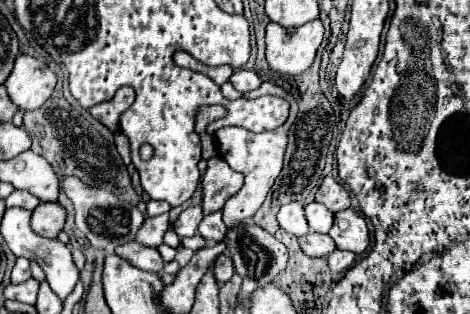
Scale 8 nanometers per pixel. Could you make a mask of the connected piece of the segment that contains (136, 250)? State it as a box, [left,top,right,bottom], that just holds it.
[116,242,164,274]

